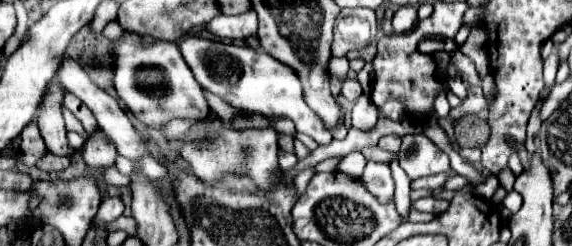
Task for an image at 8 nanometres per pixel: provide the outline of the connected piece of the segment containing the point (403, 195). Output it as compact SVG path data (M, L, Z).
M391 160L391 162L389 162L389 168L391 168L393 180L395 180L395 206L397 206L399 214L401 214L403 218L407 218L407 214L409 214L409 192L411 192L409 182L411 182L411 180L409 180L407 174L399 168L397 160Z

